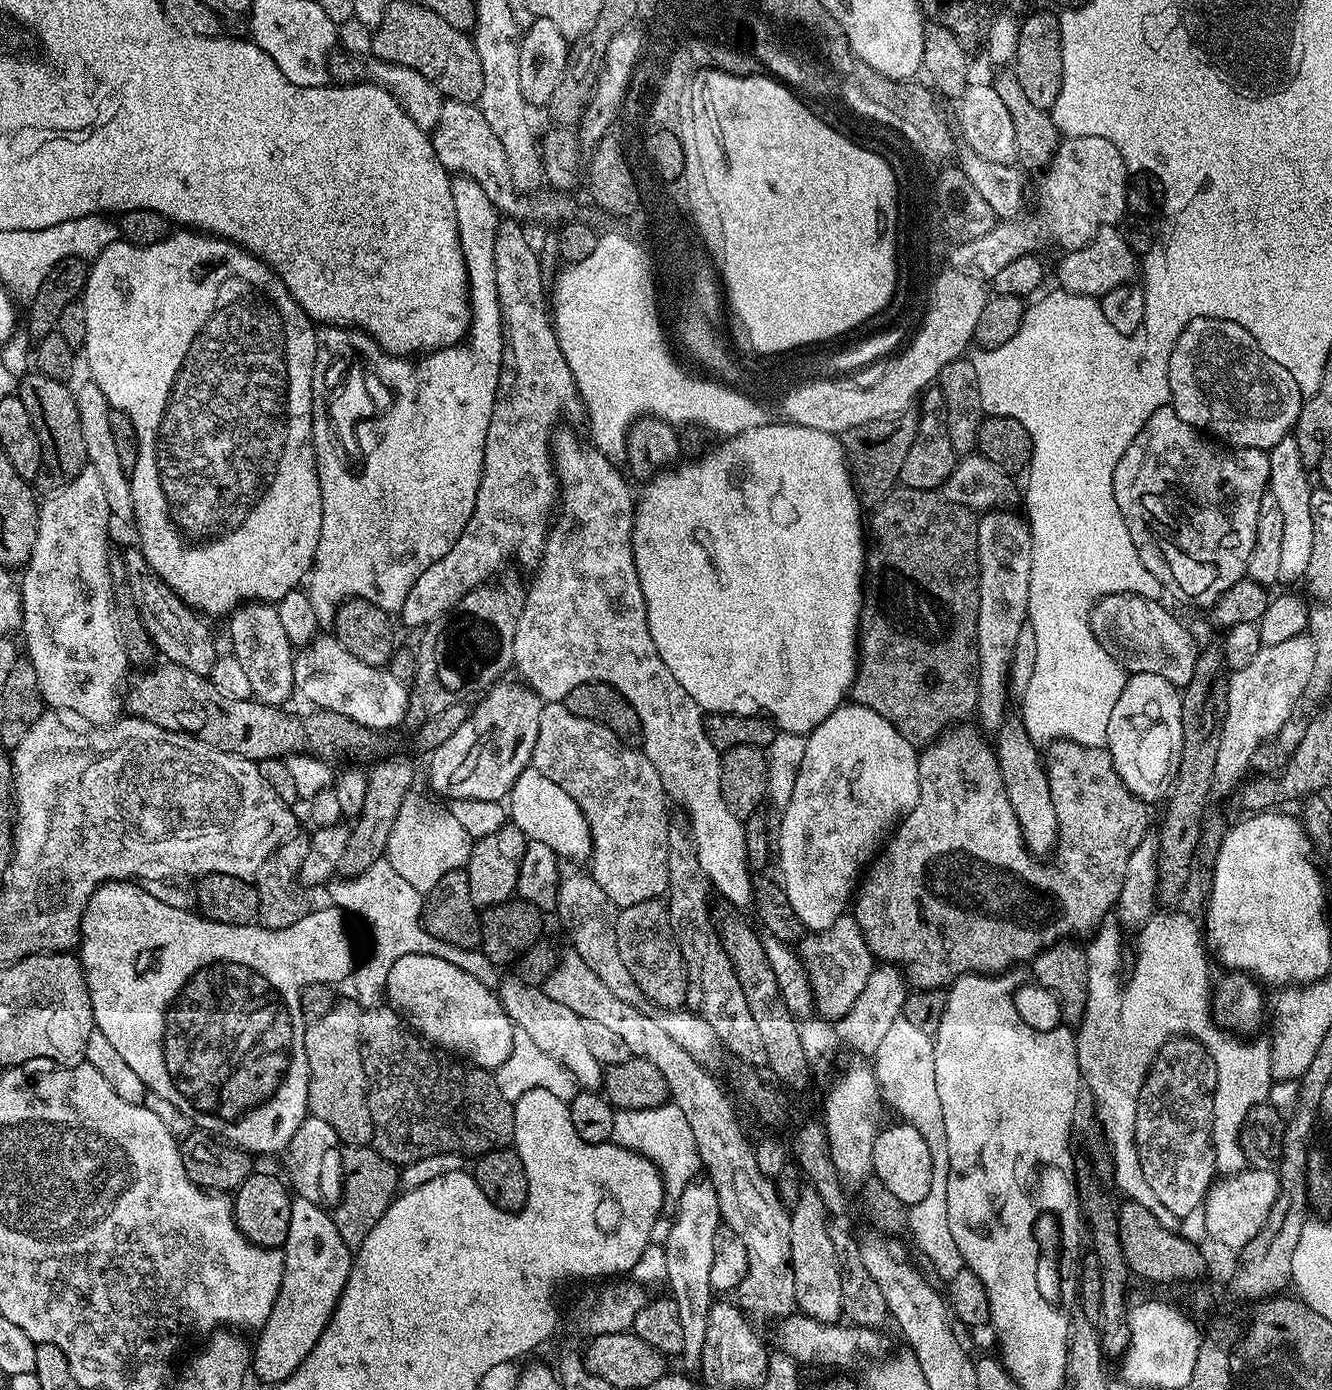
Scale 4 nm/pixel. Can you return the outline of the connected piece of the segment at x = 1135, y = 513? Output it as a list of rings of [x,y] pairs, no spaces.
[[[1165,406],[1150,414],[1118,466],[1114,466],[1112,489],[1142,566],[1158,578],[1165,593],[1173,592],[1178,599],[1207,609],[1234,582],[1245,579],[1256,541],[1260,504],[1269,491],[1269,478],[1270,462],[1265,449],[1225,446],[1182,422],[1171,406]]]

